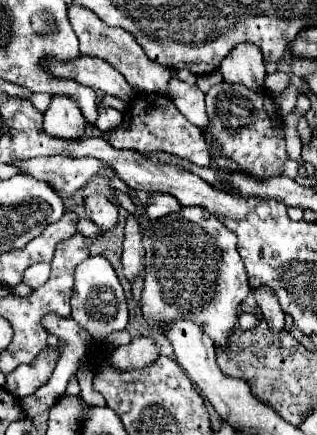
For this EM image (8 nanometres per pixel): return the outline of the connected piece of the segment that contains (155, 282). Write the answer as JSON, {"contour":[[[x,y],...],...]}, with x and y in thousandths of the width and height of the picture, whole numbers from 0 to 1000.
{"contour":[[[571,478],[514,501],[470,506],[464,524],[451,524],[457,644],[445,676],[445,713],[464,749],[521,768],[533,745],[552,745],[558,736],[596,736],[672,782],[678,800],[716,800],[748,745],[748,708],[792,667],[741,556],[741,538],[722,533],[678,497],[653,497],[640,478]]]}

